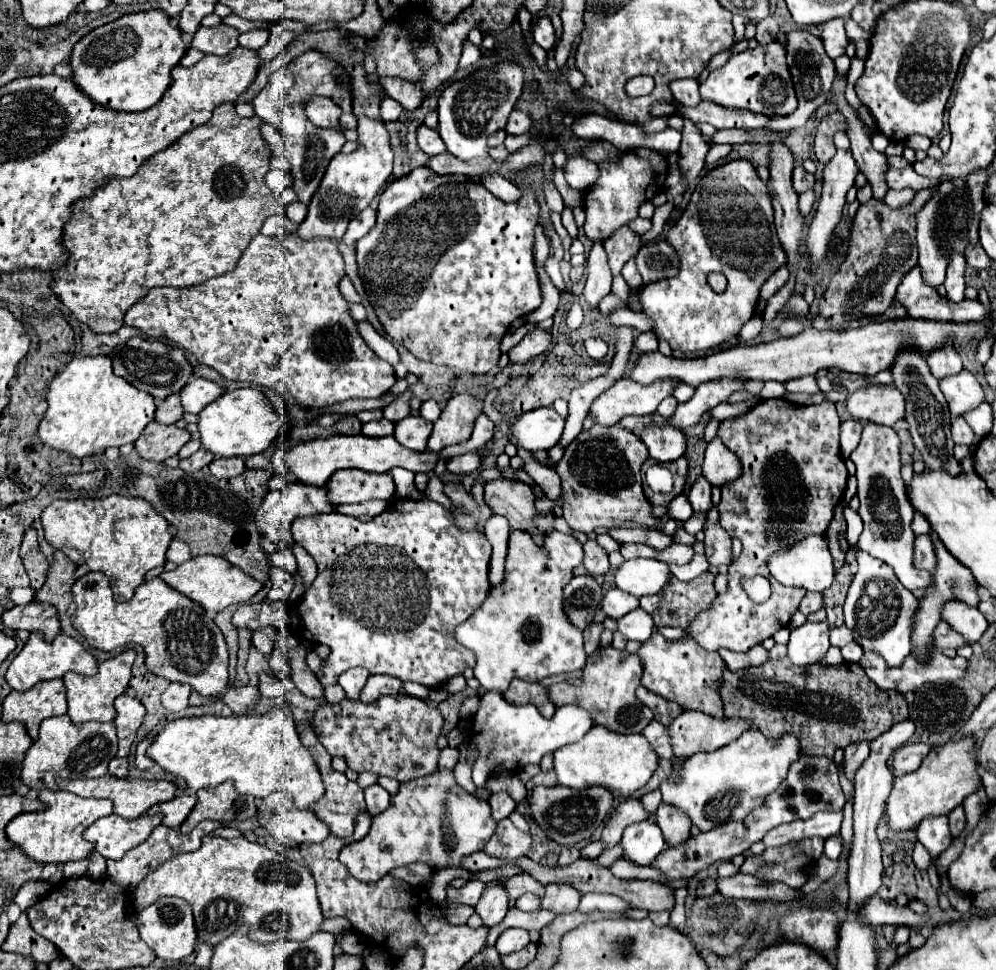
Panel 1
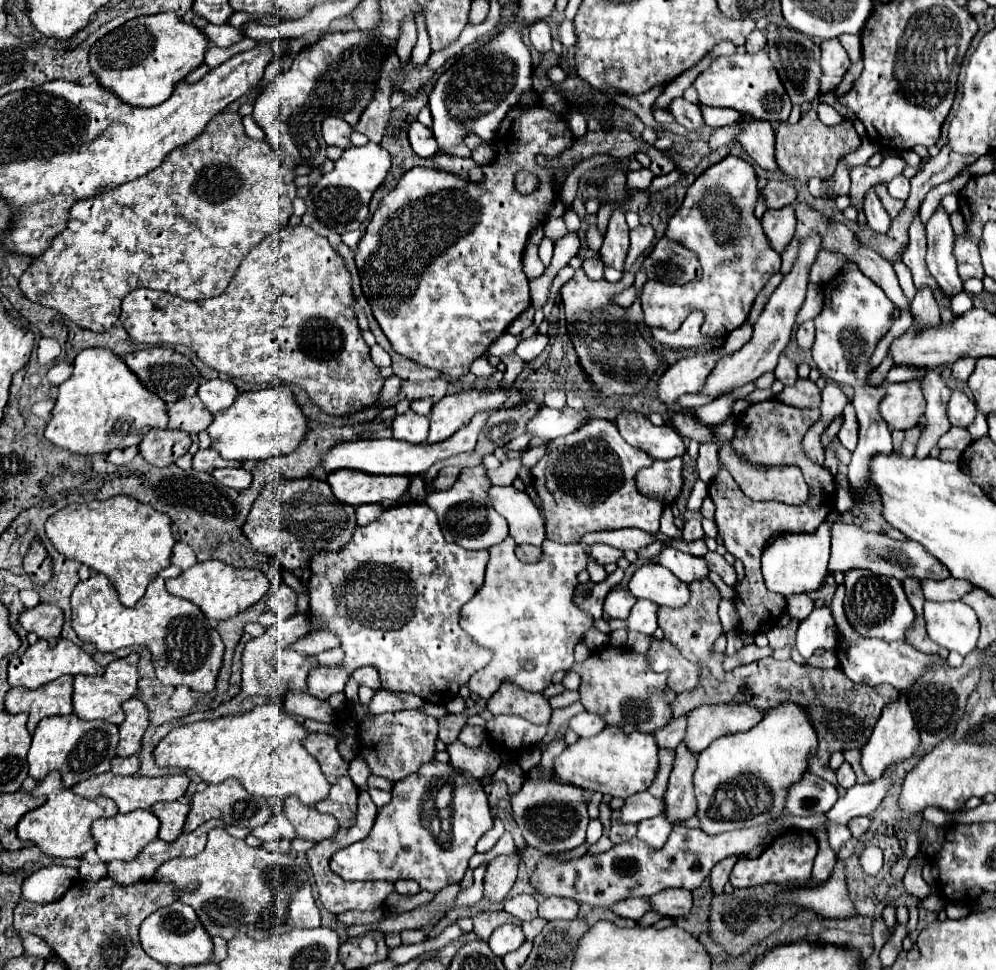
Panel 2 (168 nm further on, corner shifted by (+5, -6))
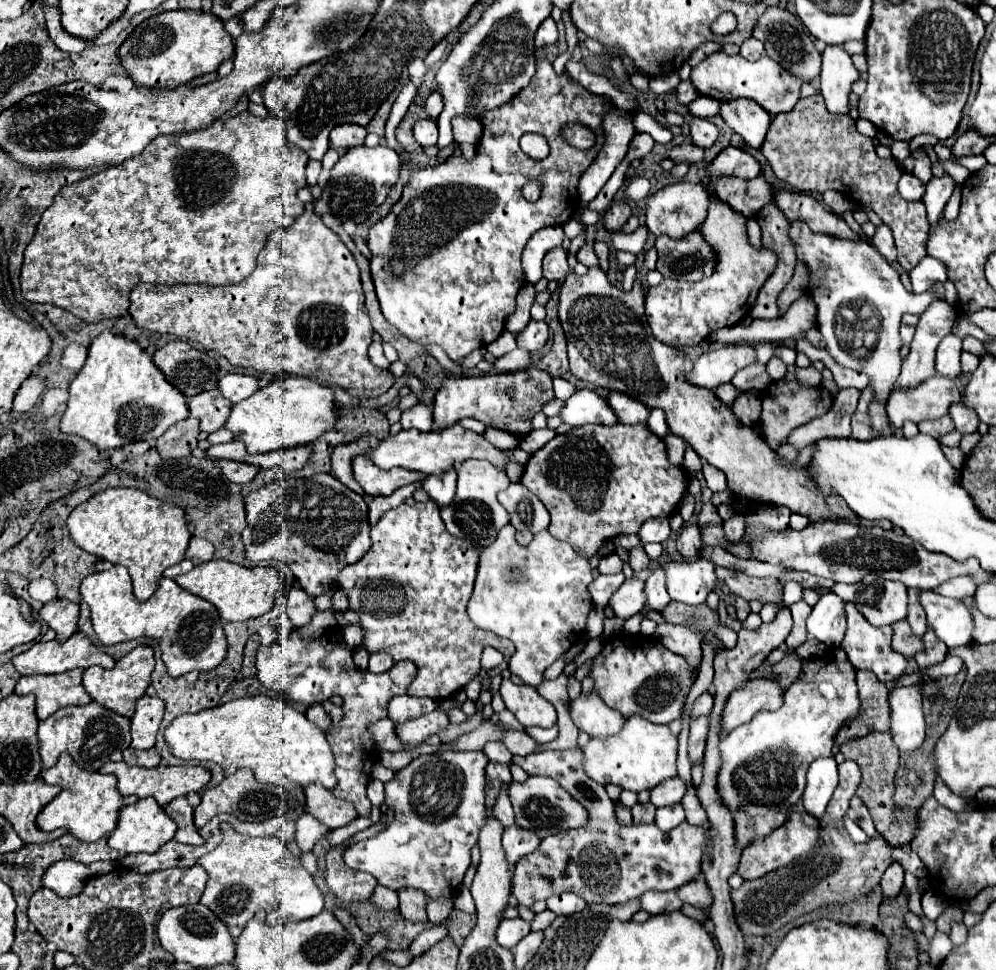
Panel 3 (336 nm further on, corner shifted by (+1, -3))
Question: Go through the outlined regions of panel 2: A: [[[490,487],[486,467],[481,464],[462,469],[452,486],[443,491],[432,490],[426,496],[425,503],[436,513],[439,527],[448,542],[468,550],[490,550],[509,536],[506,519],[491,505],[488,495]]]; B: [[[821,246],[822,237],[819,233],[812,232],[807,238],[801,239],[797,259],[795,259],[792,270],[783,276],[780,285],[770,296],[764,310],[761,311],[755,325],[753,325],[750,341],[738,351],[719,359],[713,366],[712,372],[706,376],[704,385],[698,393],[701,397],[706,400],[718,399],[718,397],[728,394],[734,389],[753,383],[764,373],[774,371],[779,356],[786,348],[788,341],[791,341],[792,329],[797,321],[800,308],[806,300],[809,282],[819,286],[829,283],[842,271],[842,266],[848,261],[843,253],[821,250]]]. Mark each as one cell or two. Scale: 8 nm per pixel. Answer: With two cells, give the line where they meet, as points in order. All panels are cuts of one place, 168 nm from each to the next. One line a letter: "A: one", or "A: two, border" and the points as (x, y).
A: one
B: two, border (821, 251), (816, 255), (811, 265), (808, 276), (809, 281)

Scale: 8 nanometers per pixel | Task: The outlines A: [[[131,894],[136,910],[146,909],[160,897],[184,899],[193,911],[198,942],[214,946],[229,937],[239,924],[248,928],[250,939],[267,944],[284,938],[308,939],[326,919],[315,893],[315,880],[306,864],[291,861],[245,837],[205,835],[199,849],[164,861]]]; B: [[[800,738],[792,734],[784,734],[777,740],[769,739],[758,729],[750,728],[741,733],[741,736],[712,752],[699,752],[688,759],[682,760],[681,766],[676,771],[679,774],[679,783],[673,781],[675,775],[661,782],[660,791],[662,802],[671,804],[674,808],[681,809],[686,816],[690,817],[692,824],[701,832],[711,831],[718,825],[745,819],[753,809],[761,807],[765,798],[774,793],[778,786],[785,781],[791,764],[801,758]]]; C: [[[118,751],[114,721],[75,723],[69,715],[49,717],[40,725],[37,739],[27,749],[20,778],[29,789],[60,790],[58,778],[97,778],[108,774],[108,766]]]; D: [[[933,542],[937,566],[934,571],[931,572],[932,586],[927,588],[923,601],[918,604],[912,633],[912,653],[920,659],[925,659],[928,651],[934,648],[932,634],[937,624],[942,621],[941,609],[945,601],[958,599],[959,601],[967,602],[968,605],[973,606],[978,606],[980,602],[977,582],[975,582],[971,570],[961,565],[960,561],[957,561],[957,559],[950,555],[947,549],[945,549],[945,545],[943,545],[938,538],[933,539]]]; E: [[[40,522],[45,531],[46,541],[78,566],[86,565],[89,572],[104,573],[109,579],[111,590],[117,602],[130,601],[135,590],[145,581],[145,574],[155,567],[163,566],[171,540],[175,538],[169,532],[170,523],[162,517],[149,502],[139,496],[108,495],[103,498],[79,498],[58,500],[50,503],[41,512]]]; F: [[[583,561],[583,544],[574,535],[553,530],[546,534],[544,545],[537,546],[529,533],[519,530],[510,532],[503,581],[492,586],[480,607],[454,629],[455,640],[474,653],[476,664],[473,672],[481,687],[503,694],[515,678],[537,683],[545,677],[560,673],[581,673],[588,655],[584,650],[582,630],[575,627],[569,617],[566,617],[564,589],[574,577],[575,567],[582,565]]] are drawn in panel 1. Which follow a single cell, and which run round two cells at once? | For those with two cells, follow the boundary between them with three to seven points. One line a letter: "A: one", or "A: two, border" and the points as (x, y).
A: one
B: one
C: one
D: one
E: one
F: one

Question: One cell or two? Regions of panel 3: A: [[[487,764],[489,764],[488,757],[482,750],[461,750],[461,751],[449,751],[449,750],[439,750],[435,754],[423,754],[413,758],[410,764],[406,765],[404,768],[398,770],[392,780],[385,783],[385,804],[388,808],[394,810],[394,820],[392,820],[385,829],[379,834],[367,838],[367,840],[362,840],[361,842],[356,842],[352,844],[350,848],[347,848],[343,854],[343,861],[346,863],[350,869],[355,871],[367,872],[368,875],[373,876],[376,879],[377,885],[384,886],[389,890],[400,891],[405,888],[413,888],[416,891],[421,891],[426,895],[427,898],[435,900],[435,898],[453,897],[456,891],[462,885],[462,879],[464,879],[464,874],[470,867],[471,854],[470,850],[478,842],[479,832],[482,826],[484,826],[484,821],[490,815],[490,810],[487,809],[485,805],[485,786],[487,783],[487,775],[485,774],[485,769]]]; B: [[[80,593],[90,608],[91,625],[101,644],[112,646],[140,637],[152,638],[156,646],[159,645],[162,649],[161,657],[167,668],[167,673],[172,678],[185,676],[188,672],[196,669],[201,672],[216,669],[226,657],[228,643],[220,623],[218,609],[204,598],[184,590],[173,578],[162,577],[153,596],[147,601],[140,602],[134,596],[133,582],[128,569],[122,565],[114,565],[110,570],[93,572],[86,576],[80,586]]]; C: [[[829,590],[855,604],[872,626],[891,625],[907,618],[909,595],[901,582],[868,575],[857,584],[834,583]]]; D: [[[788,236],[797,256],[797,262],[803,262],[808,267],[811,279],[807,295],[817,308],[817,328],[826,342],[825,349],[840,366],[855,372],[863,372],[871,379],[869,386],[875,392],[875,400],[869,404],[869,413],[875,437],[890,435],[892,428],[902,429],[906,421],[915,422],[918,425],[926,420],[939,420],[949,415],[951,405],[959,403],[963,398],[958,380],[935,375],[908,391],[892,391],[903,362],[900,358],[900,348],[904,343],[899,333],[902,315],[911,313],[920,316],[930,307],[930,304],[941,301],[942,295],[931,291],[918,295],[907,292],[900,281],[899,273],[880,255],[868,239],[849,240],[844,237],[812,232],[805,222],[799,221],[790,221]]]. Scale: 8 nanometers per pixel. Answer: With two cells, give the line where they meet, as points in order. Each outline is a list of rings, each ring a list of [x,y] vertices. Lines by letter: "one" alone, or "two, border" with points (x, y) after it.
A: one
B: one
C: one
D: two, border (892, 391), (886, 398), (884, 407), (888, 423), (892, 427)

